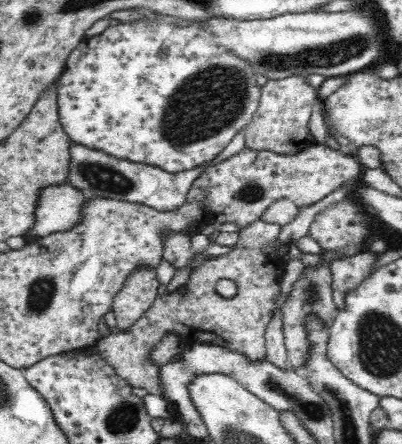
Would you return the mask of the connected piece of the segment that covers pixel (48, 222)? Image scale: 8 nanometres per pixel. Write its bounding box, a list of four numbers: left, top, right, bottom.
[28,184,90,238]

